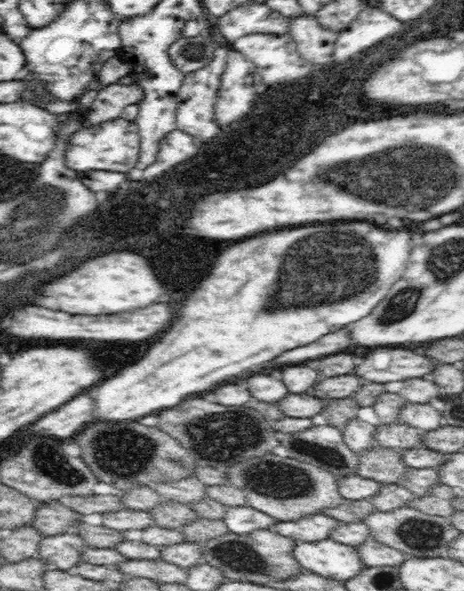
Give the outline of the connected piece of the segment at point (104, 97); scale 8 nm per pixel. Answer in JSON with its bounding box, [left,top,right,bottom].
[84,83,144,128]

